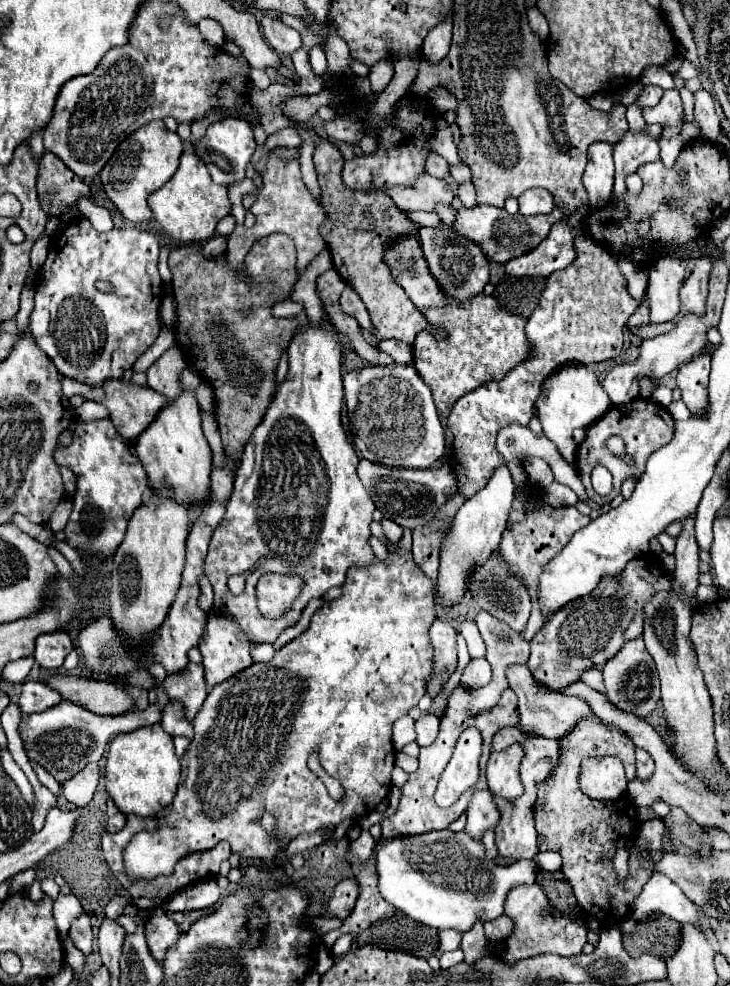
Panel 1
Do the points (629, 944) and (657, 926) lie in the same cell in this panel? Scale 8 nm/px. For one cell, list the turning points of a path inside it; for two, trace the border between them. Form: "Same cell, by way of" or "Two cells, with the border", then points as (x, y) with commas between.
Same cell, by way of (644, 937)

